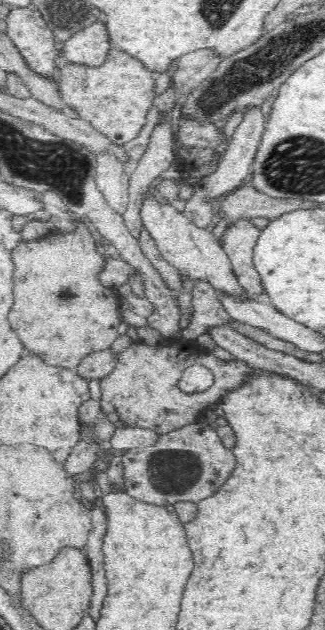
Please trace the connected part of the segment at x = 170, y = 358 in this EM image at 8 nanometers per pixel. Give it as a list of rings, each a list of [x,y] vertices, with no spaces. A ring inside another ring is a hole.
[[[151,341],[133,343],[115,355],[114,368],[99,381],[102,399],[111,402],[116,409],[115,418],[124,425],[139,424],[153,428],[159,433],[169,431],[173,425],[181,423],[179,416],[184,416],[191,423],[198,422],[199,416],[211,404],[219,400],[231,390],[243,387],[250,378],[255,379],[263,372],[259,368],[250,367],[247,362],[235,358],[225,361],[203,354],[203,365],[207,365],[213,373],[221,373],[221,382],[216,382],[216,390],[185,393],[177,384],[183,370],[195,363],[197,354],[183,357],[179,345],[158,349]],[[175,413],[175,415],[173,415]],[[169,414],[169,417],[167,417]]]

